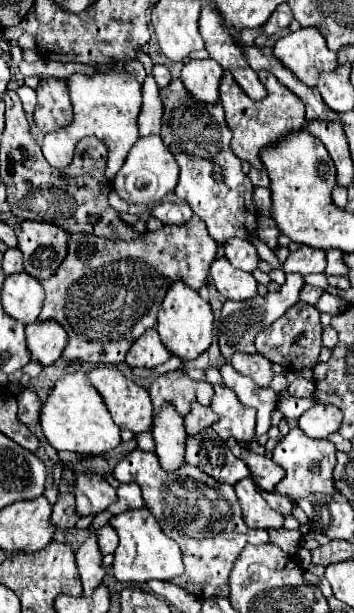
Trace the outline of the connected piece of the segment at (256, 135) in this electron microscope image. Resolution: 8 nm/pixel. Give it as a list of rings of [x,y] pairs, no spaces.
[[[225,70],[223,78],[221,78],[221,104],[225,108],[225,120],[227,126],[233,132],[233,140],[231,140],[231,150],[235,152],[235,156],[239,160],[247,160],[253,168],[261,168],[261,158],[259,152],[261,148],[267,148],[271,144],[277,144],[279,140],[283,140],[287,134],[293,132],[301,132],[305,126],[305,104],[301,102],[301,98],[297,94],[293,94],[289,88],[285,88],[271,72],[261,70],[261,82],[267,88],[267,96],[259,102],[251,100],[241,88],[239,84],[233,80],[233,76]]]

